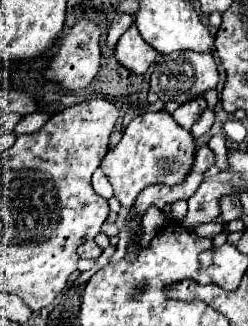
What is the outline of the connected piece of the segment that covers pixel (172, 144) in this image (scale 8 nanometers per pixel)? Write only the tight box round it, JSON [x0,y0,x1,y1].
[102,111,194,207]

